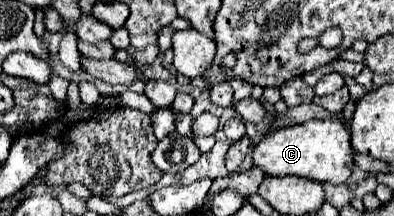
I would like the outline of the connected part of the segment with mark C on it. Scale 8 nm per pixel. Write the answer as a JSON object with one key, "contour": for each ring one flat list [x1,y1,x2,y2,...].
{"contour":[[309,120,297,126,279,128,273,132,267,132,259,144,253,148,253,166,263,170,265,176,305,176,309,180,317,182,331,182,331,184,343,184,351,176,353,170,353,148,349,142,349,130,341,120]]}

